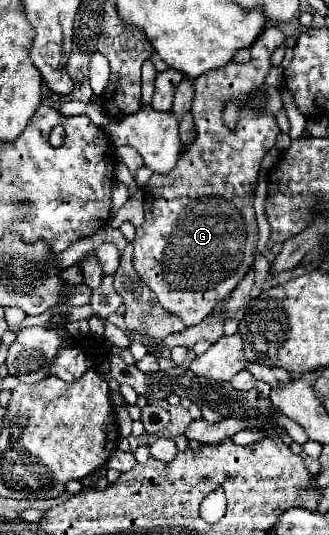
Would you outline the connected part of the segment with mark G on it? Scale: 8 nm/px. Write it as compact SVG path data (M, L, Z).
M267 26L261 32L261 36L257 36L257 40L251 44L251 56L253 58L251 58L249 64L227 64L223 68L209 70L209 72L205 72L205 74L201 74L201 76L197 76L193 80L193 84L195 84L195 96L193 96L193 104L191 104L191 116L193 116L193 122L195 122L195 140L181 152L179 162L177 162L177 166L175 166L173 172L169 172L169 174L153 174L151 180L147 182L147 186L145 186L145 222L141 224L141 228L137 228L137 234L135 234L133 242L131 242L133 248L135 248L135 252L133 252L133 266L135 266L137 274L141 276L141 280L155 292L159 304L165 310L169 310L175 316L179 316L185 322L185 326L197 326L199 322L203 322L211 314L211 310L215 308L215 304L219 300L225 300L233 292L233 288L239 284L239 280L247 274L247 270L253 264L255 252L257 252L257 240L259 240L259 236L257 236L257 220L255 220L255 210L253 210L253 196L255 196L255 186L257 186L257 172L261 168L263 156L267 154L269 148L275 146L275 138L279 136L281 130L277 128L277 120L273 116L269 116L269 114L255 114L251 110L245 110L243 116L241 116L241 120L237 122L237 128L235 130L229 130L223 124L223 120L221 120L221 110L223 110L223 106L225 106L225 102L229 98L243 98L251 88L257 88L257 86L261 86L265 82L265 78L269 74L269 68L271 68L271 54L275 52L277 46L283 44L283 40L285 40L285 36L283 36L283 32L277 26Z

